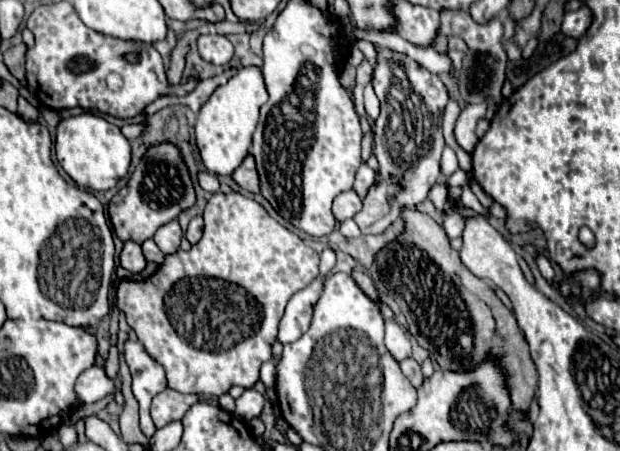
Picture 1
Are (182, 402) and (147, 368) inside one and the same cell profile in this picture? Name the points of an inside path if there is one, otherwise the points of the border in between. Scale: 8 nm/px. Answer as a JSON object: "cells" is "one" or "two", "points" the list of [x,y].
{"cells":"two","points":[[158,428],[155,427],[152,417],[150,416],[150,406],[153,397],[161,393],[161,391],[164,391],[168,388]]}

